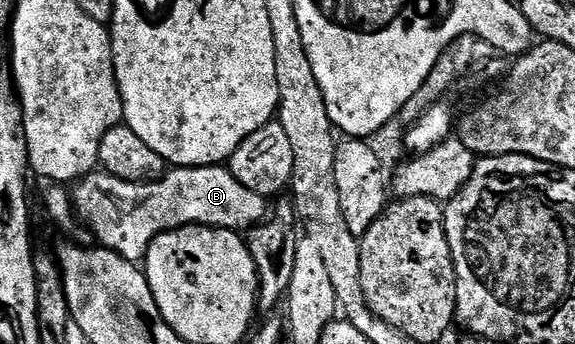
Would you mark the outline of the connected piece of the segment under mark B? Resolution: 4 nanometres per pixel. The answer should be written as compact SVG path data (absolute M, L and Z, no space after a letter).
M226 166L176 167L157 179L134 183L106 173L83 176L73 187L73 211L83 218L83 223L95 234L94 242L115 251L125 261L139 265L146 260L149 245L161 233L176 231L179 227L223 227L226 231L246 232L263 222L269 215L269 203L264 196L245 189Z

